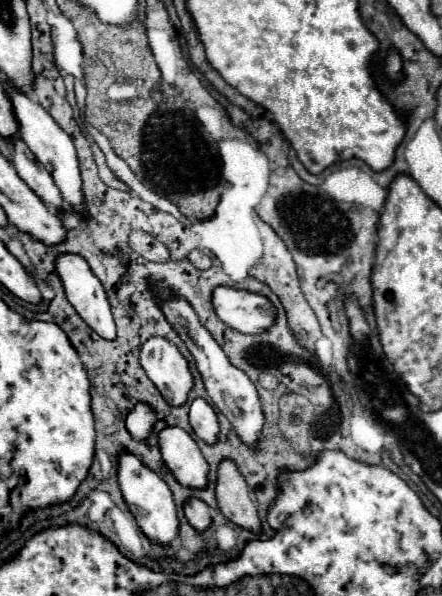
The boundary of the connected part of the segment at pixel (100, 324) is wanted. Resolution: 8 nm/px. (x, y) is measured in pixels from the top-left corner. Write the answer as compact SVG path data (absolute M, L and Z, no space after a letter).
M61 254L57 258L57 272L63 280L63 288L65 294L69 298L69 302L73 304L73 308L79 312L79 316L83 318L83 322L95 330L101 338L105 340L115 340L115 322L113 322L113 314L111 314L111 306L107 302L107 294L99 282L99 278L91 272L89 264L77 256L77 254Z

